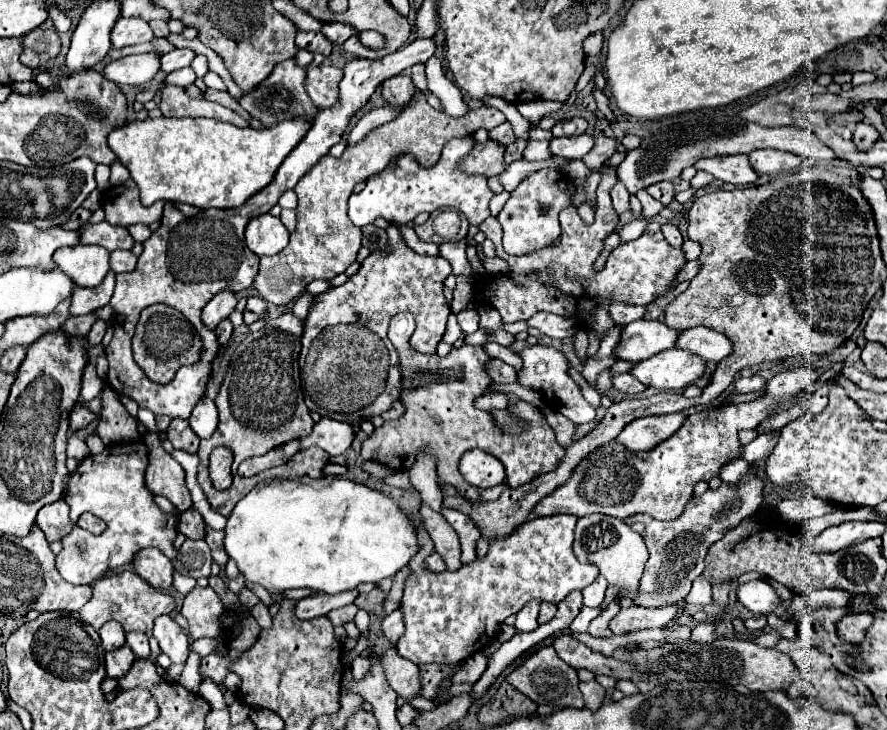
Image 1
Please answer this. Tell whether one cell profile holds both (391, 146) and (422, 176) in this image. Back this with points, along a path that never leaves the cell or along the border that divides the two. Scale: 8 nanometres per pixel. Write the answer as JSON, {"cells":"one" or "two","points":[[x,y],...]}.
{"cells":"two","points":[[368,179],[382,172],[392,161],[395,161],[403,154],[411,155],[422,167],[436,165],[436,163],[442,161],[442,155],[444,154]]}

